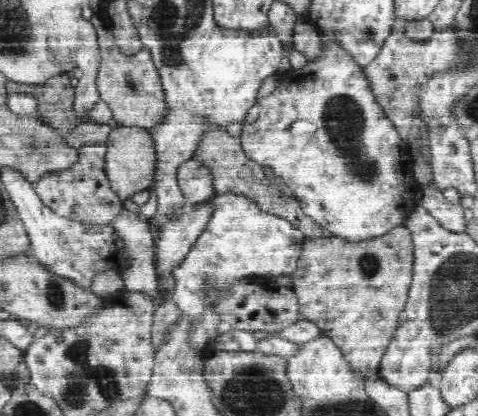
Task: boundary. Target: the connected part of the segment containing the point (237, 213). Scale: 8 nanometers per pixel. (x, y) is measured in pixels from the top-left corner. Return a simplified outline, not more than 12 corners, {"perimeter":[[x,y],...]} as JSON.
{"perimeter":[[244,193],[213,212],[170,298],[200,312],[201,280],[291,274],[306,236]]}

